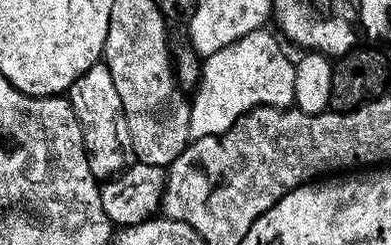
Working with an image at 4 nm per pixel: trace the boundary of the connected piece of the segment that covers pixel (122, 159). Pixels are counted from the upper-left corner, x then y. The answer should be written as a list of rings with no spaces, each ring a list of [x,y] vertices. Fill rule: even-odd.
[[[101,61],[86,69],[86,73],[82,73],[82,77],[78,77],[78,81],[74,81],[74,85],[68,88],[66,98],[80,118],[90,173],[94,173],[98,181],[107,181],[119,175],[129,166],[130,144],[122,101],[118,97],[118,89],[114,89],[114,77],[110,77],[108,66]]]

